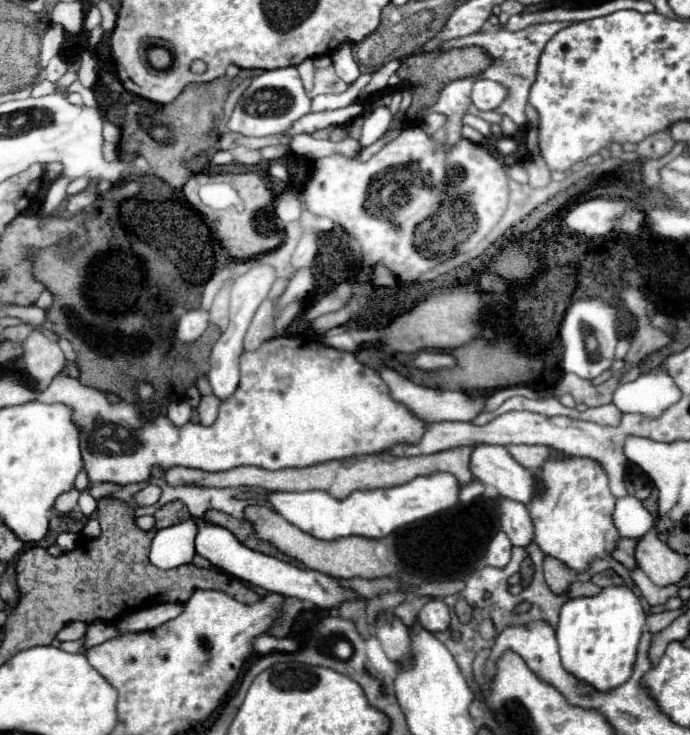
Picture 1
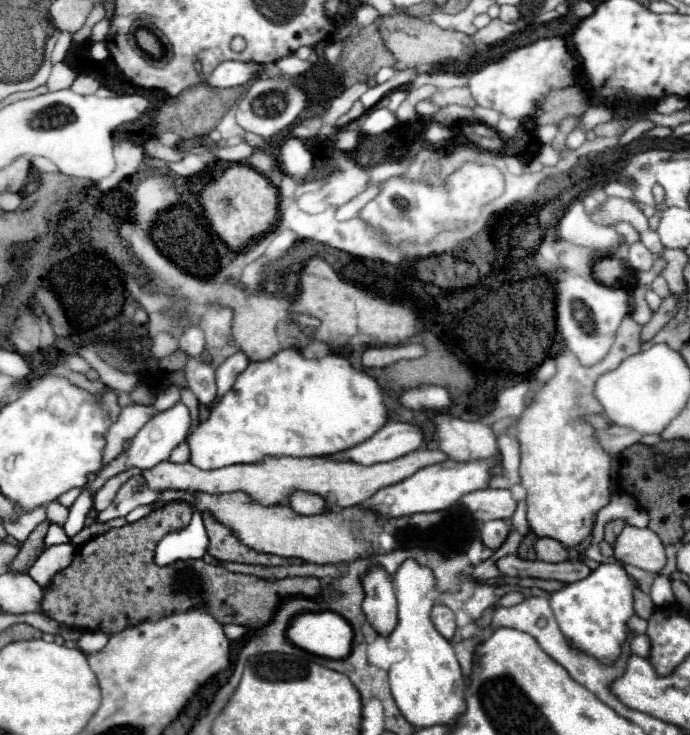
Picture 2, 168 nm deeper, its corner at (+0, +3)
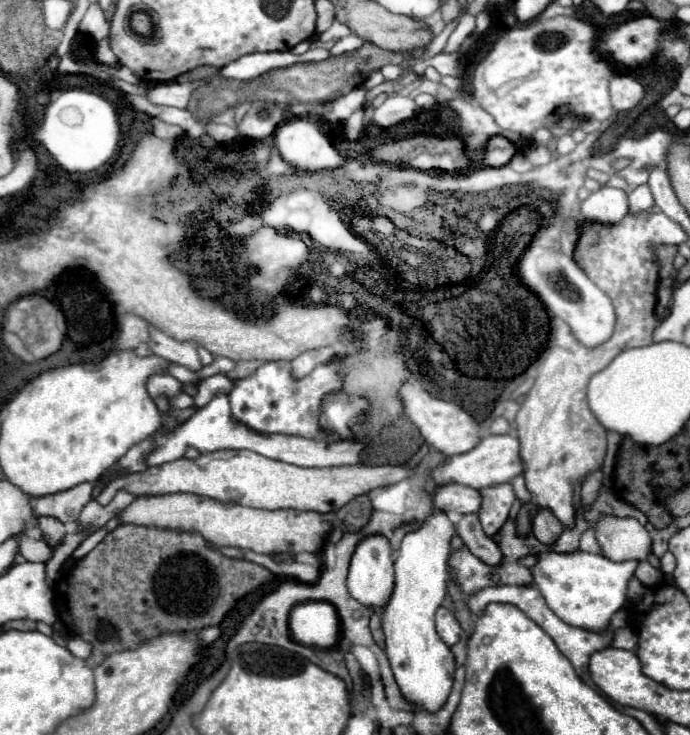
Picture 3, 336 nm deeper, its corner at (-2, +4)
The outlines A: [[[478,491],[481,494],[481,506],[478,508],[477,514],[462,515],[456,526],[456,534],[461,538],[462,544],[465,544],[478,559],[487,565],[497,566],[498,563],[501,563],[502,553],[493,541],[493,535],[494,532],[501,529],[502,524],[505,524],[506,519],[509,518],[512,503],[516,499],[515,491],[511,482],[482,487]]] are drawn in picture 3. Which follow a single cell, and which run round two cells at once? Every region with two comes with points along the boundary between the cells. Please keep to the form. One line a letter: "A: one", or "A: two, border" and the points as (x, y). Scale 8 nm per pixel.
A: two, border (477, 514), (482, 530), (492, 538)

